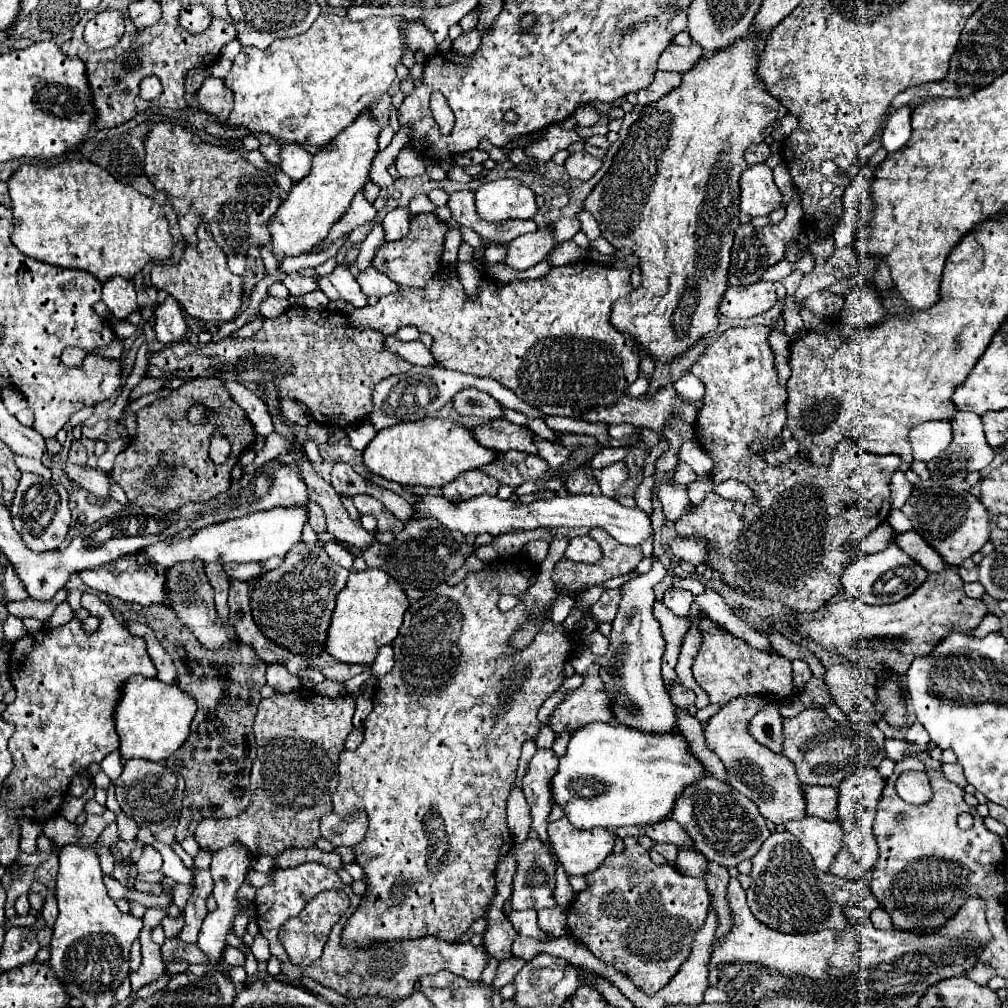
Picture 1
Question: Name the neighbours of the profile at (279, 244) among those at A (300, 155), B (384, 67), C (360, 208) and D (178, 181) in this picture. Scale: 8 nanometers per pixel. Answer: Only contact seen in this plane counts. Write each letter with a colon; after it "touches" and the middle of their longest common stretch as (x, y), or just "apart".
A: touches (307, 173)
B: touches (350, 124)
C: touches (339, 219)
D: touches (268, 222)

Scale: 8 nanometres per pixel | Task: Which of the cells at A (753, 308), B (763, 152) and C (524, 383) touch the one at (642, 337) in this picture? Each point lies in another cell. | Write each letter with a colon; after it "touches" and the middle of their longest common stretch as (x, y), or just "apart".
A: touches (720, 300)
B: touches (746, 150)
C: touches (618, 328)

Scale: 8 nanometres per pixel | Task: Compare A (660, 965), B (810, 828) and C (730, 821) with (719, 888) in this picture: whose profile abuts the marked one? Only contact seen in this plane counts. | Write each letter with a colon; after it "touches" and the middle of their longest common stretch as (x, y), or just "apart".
A: touches (708, 892)
B: apart
C: touches (718, 863)

